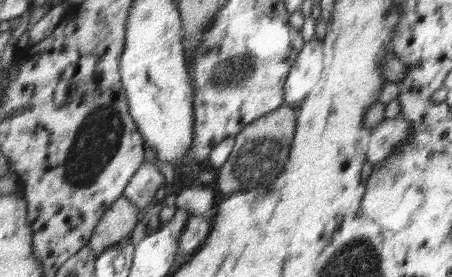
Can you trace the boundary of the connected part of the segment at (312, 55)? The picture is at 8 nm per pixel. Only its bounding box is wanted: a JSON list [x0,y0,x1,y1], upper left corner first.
[285,36,323,106]

